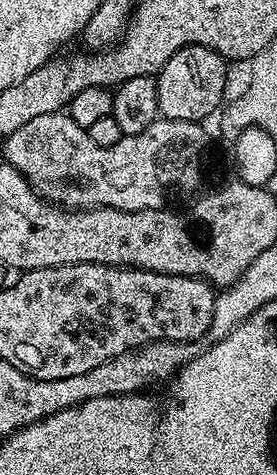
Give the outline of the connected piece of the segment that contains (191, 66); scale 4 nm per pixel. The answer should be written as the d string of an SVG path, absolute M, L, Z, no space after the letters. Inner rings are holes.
M201 45L173 53L155 79L160 116L193 123L206 120L206 115L213 114L215 110L216 114L224 102L223 94L227 91L227 67L228 60L222 59L213 49L205 49Z

